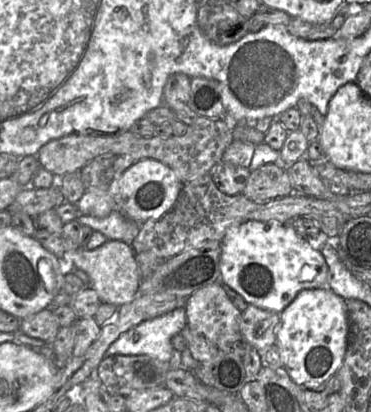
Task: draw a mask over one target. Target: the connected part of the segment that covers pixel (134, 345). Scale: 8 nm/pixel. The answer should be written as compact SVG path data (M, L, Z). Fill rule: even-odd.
M178 307L168 313L145 320L122 333L106 350L105 356L111 355L148 355L164 362L171 363L172 367L183 367L193 371L199 362L193 358L187 348L181 353L175 352L172 346L174 335L182 332L187 325L184 307Z

